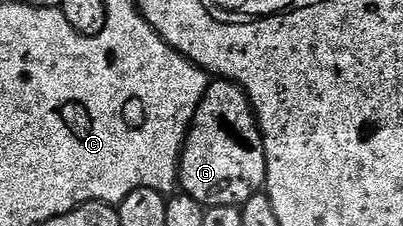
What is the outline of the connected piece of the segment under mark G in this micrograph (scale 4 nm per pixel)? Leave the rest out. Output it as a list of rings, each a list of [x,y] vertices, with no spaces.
[[[214,79],[207,86],[201,105],[195,110],[193,124],[181,147],[181,165],[177,167],[179,188],[184,195],[195,198],[205,209],[231,206],[240,208],[265,187],[267,158],[247,94],[230,80]]]

